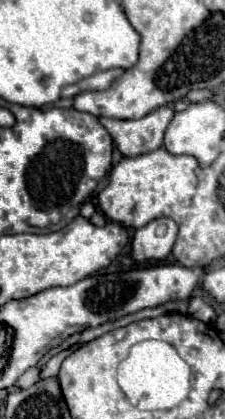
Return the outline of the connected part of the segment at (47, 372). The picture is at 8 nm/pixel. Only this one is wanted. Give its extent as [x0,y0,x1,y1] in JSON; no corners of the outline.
[39,343,81,379]

